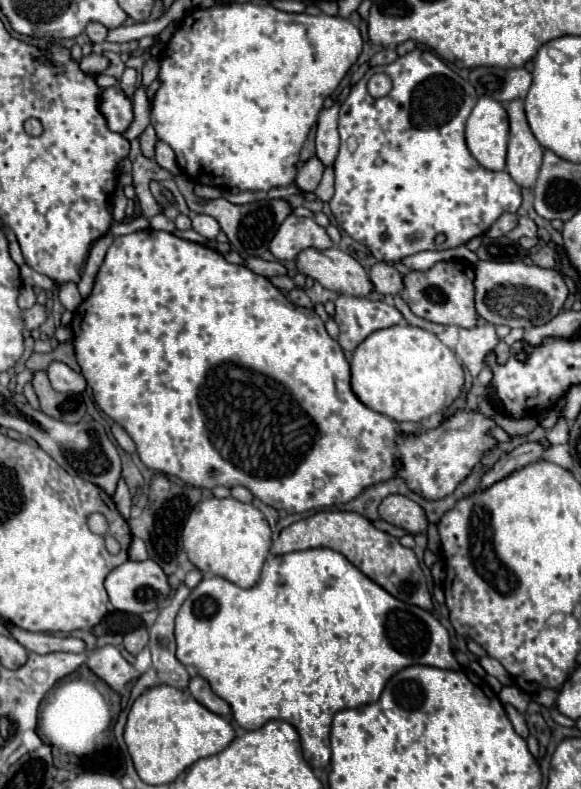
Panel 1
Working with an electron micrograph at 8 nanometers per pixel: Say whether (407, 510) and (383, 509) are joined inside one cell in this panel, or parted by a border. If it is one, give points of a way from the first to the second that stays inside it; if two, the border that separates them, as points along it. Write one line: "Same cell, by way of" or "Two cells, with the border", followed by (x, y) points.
Same cell, by way of (396, 507)

